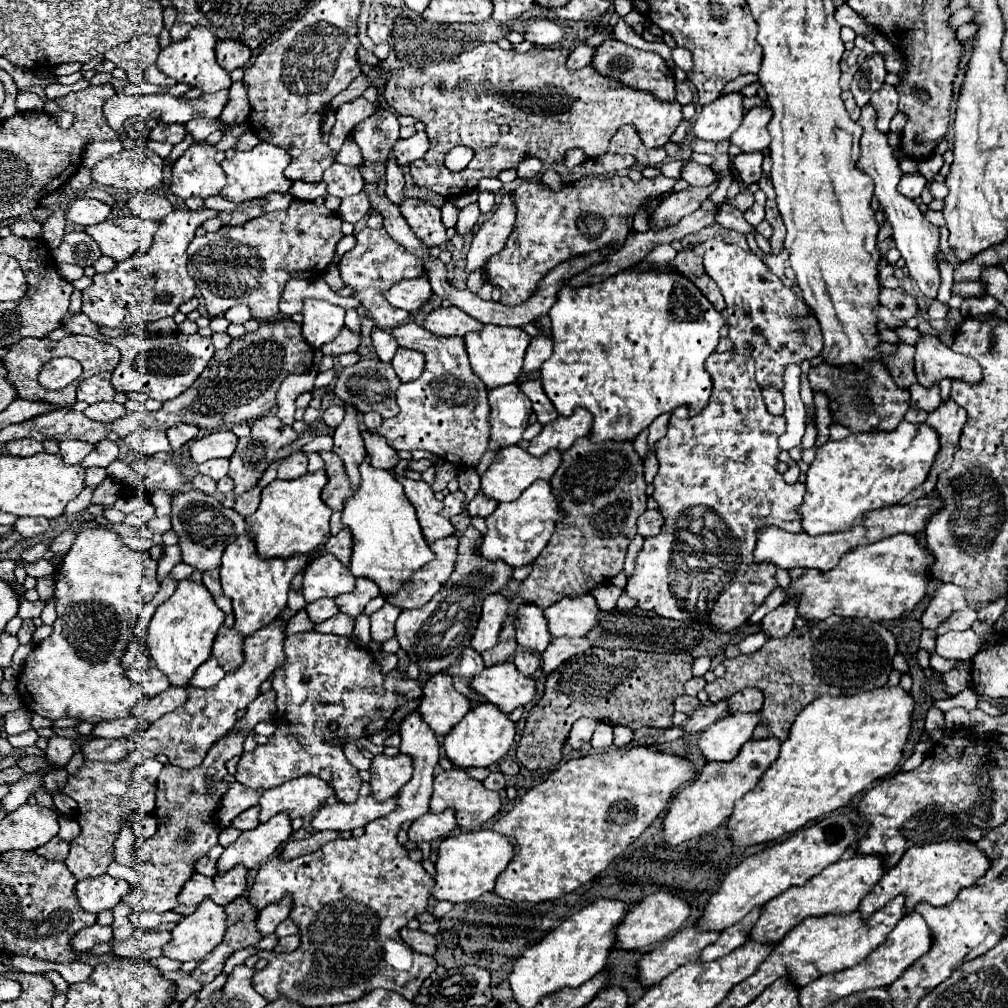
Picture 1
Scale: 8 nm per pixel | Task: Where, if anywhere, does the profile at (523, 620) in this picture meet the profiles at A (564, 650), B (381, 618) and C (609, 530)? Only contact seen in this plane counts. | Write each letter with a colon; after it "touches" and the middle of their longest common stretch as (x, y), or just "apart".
A: touches (547, 646)
B: apart
C: touches (514, 615)

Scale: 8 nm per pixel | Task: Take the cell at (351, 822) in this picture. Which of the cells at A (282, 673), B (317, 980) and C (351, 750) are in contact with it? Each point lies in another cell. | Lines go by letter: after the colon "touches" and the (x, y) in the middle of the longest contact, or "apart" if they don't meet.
A: touches (349, 802)
B: touches (386, 813)
C: apart

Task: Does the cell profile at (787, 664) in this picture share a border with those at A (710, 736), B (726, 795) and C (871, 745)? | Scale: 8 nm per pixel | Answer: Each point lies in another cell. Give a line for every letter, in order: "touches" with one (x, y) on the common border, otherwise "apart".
A: touches (757, 724)
B: touches (768, 737)
C: touches (829, 695)

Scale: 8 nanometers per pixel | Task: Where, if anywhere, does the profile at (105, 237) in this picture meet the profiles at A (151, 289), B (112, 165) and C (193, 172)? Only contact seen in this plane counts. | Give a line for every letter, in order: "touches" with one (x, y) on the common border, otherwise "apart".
A: touches (145, 248)
B: apart
C: apart

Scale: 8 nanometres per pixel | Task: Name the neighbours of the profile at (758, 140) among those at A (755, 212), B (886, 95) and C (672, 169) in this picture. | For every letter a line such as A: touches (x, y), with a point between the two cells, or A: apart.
A: apart
B: apart
C: apart

